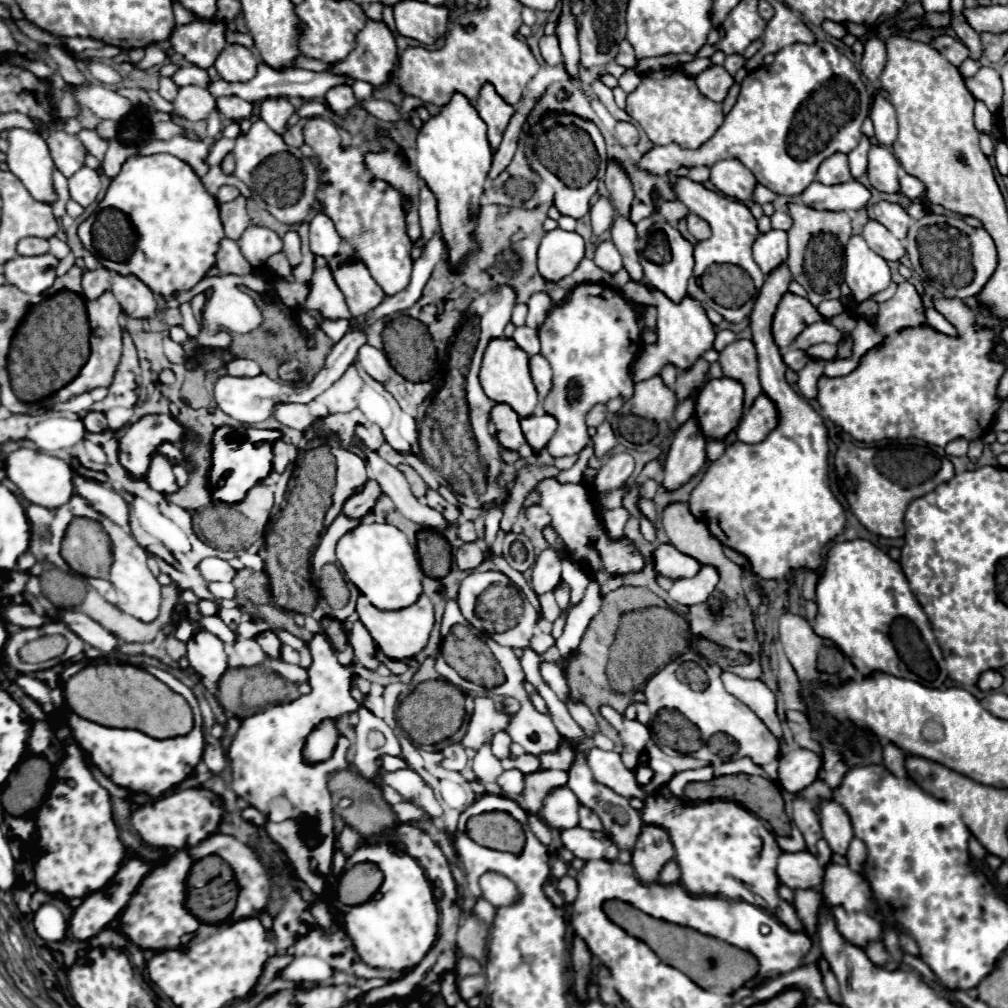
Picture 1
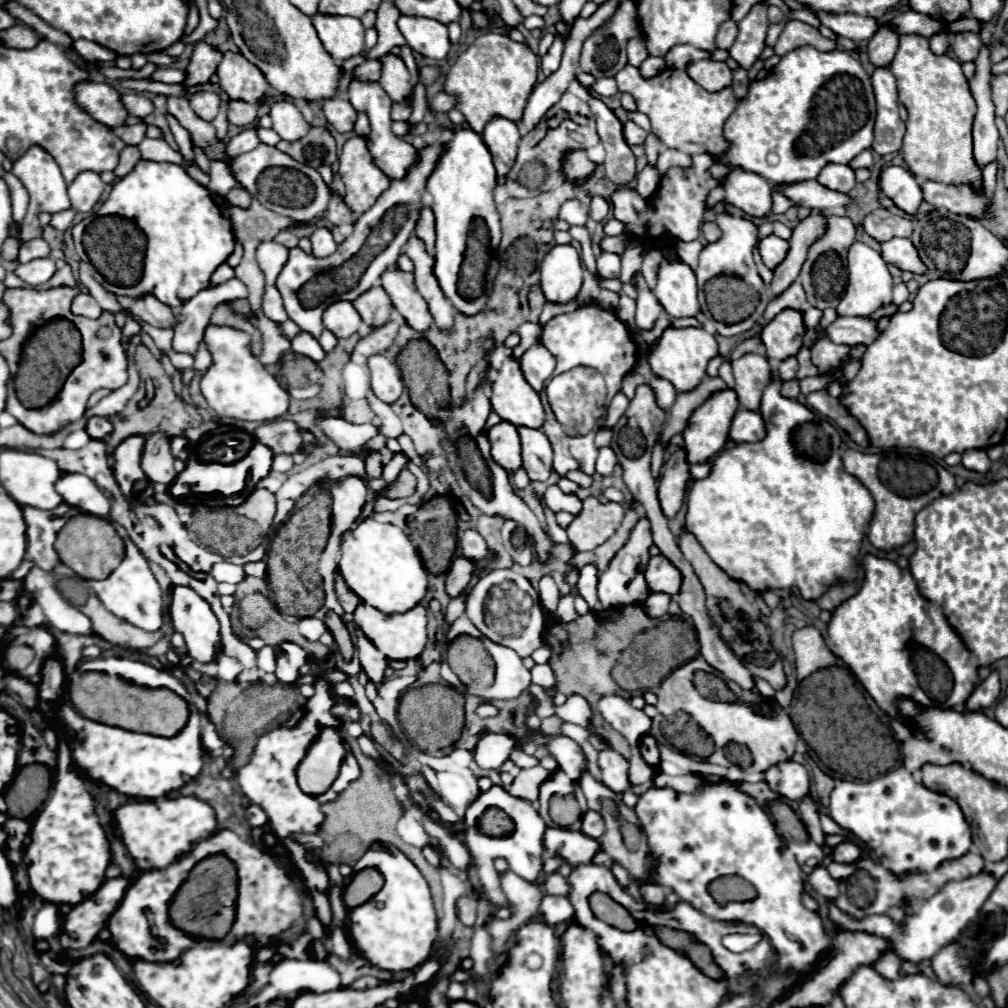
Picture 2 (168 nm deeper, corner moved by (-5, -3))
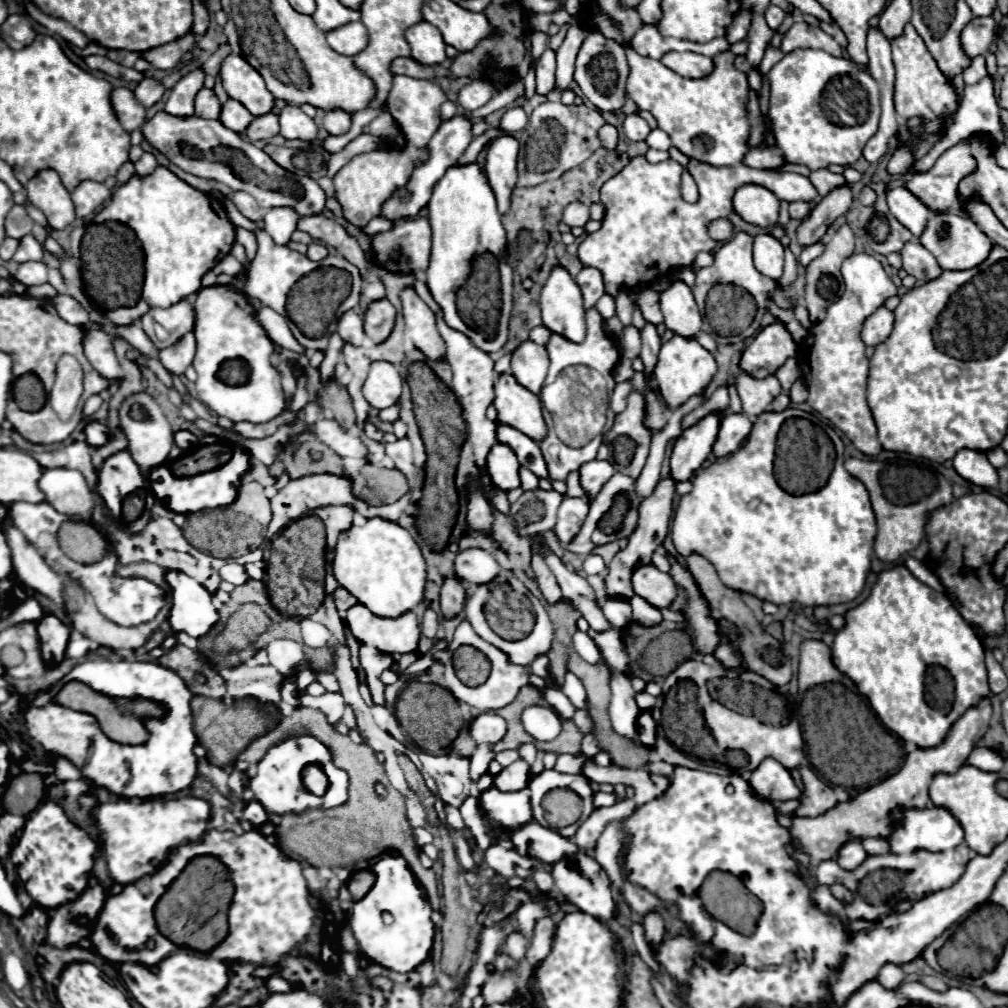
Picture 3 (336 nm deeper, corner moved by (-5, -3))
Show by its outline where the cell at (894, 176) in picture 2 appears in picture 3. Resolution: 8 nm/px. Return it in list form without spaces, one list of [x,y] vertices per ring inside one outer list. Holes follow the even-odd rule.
[[[905,186],[893,188],[887,192],[887,204],[891,214],[913,232],[913,236],[919,236],[925,228],[927,218],[931,216],[931,210]]]

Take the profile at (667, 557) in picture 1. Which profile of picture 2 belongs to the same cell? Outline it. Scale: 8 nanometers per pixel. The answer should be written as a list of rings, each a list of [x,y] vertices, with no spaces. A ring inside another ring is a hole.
[[[653,556],[645,570],[645,582],[649,592],[663,592],[663,594],[677,594],[681,588],[681,572],[665,558]]]

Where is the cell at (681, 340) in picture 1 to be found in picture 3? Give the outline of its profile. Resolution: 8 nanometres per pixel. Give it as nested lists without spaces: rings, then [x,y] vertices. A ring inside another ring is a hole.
[[[675,334],[669,342],[661,344],[661,352],[655,366],[655,384],[659,386],[665,404],[669,408],[677,408],[693,394],[703,392],[709,386],[715,372],[717,372],[717,362],[709,350],[705,350],[695,338],[681,338]]]

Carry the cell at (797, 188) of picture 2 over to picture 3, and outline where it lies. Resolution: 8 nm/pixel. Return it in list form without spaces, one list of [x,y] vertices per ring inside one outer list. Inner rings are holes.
[[[639,156],[603,184],[603,226],[581,242],[579,260],[585,266],[593,266],[603,272],[605,290],[609,294],[615,296],[621,286],[633,288],[639,284],[649,284],[657,280],[657,274],[669,272],[669,268],[691,264],[697,252],[711,252],[717,242],[709,238],[707,224],[715,218],[727,218],[733,212],[731,198],[743,184],[753,182],[765,186],[779,200],[787,202],[813,202],[817,198],[815,186],[801,174],[753,170],[745,164],[737,164],[733,168],[715,168],[699,160],[689,160],[689,172],[699,186],[699,202],[687,204],[681,198],[681,172],[681,164],[671,158],[659,164],[649,164],[643,156]]]

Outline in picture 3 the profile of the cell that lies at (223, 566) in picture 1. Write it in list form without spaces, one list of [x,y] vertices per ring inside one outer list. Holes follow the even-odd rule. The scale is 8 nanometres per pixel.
[[[227,562],[227,564],[219,570],[219,576],[221,576],[223,580],[235,584],[235,586],[241,586],[241,584],[245,584],[245,582],[249,580],[245,568],[243,568],[241,564],[235,564],[235,562]]]

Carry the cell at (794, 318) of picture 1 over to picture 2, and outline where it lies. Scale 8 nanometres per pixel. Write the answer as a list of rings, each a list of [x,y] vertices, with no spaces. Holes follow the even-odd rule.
[[[783,310],[761,332],[765,356],[769,360],[785,360],[795,356],[803,346],[803,318],[797,310]]]

